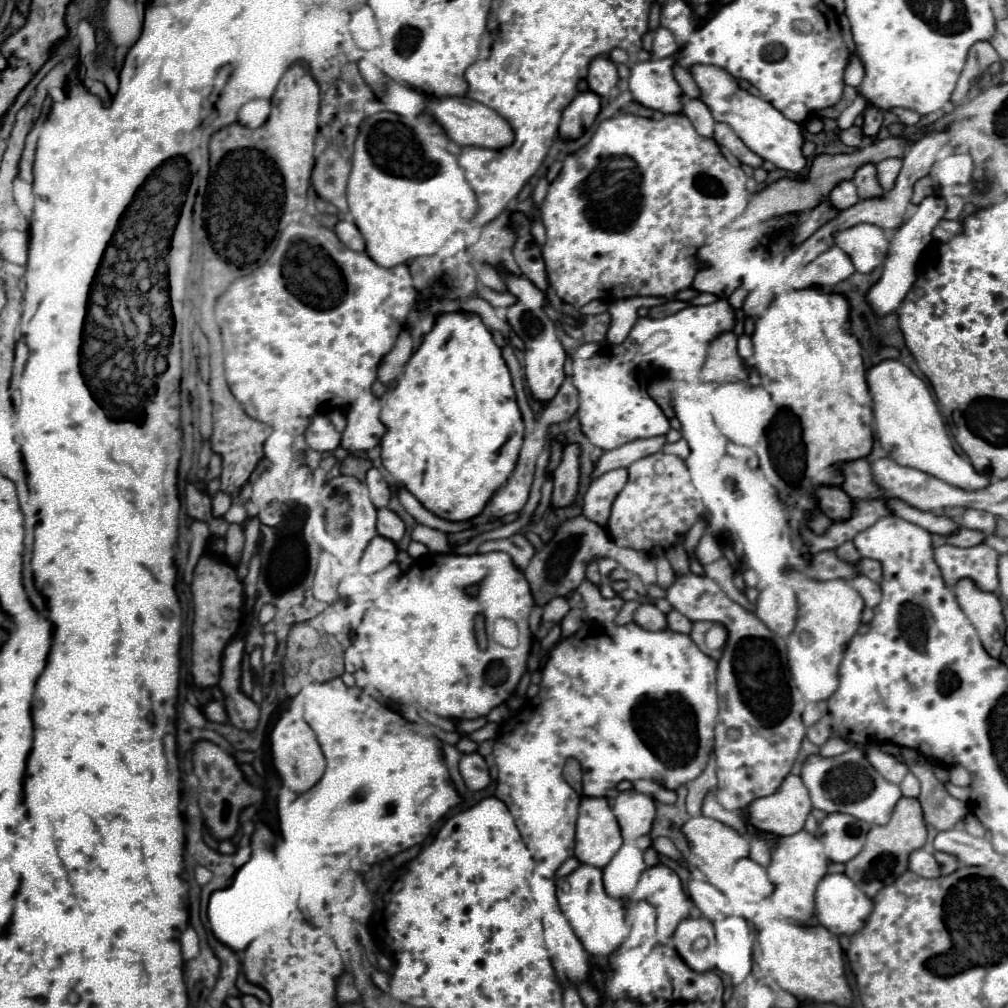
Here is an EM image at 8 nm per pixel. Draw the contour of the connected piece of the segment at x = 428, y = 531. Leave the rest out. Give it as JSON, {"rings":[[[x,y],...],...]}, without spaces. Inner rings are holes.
{"rings":[[[417,525],[411,531],[411,537],[413,537],[413,541],[419,541],[419,543],[427,545],[431,553],[449,553],[451,551],[447,535],[437,531],[437,529],[431,529],[431,527],[425,527],[425,525]]]}

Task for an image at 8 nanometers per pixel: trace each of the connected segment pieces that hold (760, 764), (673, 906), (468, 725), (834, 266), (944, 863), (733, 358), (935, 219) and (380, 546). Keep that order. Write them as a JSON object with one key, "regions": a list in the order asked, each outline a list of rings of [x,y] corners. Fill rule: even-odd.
{"regions":[[[[687,573],[677,577],[667,589],[667,601],[691,621],[719,621],[727,629],[727,643],[717,665],[717,801],[725,809],[737,811],[741,805],[749,805],[753,797],[765,797],[773,793],[777,785],[781,785],[795,763],[807,731],[801,721],[805,699],[791,683],[785,639],[767,629],[765,623],[755,617],[755,613],[731,601],[725,591],[707,575]]],[[[661,863],[645,869],[633,897],[651,903],[657,909],[657,943],[671,941],[677,925],[689,917],[693,905],[683,893],[677,873]]],[[[479,717],[477,721],[459,721],[459,723],[457,723],[457,729],[459,729],[459,733],[469,735],[469,733],[473,733],[473,731],[481,729],[485,723],[487,723],[487,719],[485,719],[485,717]]],[[[833,245],[803,269],[795,287],[805,289],[809,285],[817,285],[829,289],[853,273],[855,267],[851,263],[851,257],[845,251],[841,251],[837,245]]],[[[935,853],[933,855],[941,867],[941,875],[949,875],[957,869],[957,861],[953,861],[953,857],[949,857],[947,853]]],[[[731,331],[717,335],[707,347],[707,361],[699,373],[699,381],[747,381],[747,375],[745,363],[737,355],[737,335]]],[[[929,195],[921,201],[917,213],[905,221],[891,237],[891,245],[889,245],[889,255],[883,263],[883,273],[879,277],[879,281],[867,291],[867,303],[871,305],[871,309],[875,311],[875,315],[889,315],[893,313],[899,303],[905,299],[905,295],[909,293],[909,289],[913,287],[913,281],[917,279],[917,261],[919,255],[923,253],[923,249],[933,241],[931,231],[939,225],[939,221],[943,219],[945,213],[945,203],[941,197],[937,195]]],[[[373,537],[363,551],[359,571],[371,575],[385,569],[395,559],[397,559],[397,547],[393,545],[393,541],[385,541],[385,537]]]]}

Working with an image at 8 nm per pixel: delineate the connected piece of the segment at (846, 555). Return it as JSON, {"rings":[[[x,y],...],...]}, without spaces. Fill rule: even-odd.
{"rings":[[[847,541],[845,545],[841,545],[837,551],[837,557],[843,559],[843,561],[857,561],[859,559],[859,551],[855,549],[855,545],[851,541]]]}

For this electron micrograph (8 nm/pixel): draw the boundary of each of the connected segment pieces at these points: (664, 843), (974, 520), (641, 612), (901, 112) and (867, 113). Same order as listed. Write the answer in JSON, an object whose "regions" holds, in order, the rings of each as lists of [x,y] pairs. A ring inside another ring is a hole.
{"regions":[[[[657,837],[657,839],[653,841],[653,849],[655,849],[659,855],[671,857],[671,859],[675,859],[675,861],[681,861],[681,853],[679,853],[677,847],[673,845],[673,841],[667,839],[667,837]]],[[[967,509],[959,521],[961,521],[961,527],[981,531],[983,535],[993,535],[995,533],[995,515],[991,515],[991,513],[977,511],[977,509]]],[[[641,603],[633,613],[633,621],[647,631],[661,631],[667,627],[665,615],[653,603]]],[[[893,109],[893,113],[901,119],[901,123],[905,123],[905,125],[909,125],[909,127],[917,125],[917,121],[921,119],[921,115],[915,113],[915,111],[911,111],[911,109]]],[[[869,103],[869,105],[865,107],[865,111],[863,111],[863,119],[865,119],[865,121],[863,121],[863,133],[865,133],[867,137],[875,137],[877,131],[881,129],[881,125],[883,125],[883,111]]]]}

